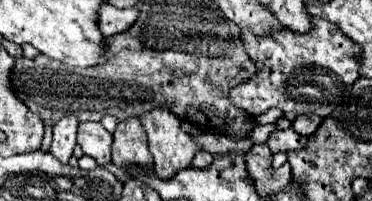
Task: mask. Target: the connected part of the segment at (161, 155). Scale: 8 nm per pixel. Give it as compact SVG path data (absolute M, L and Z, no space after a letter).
M154 108L152 112L148 112L148 116L142 116L140 122L148 134L150 152L154 156L154 174L162 180L168 180L174 174L178 174L180 170L192 166L192 158L200 150L206 150L211 154L223 154L230 151L244 154L254 145L250 140L234 140L223 134L203 133L199 136L188 136L182 132L180 120L176 120L166 108Z

